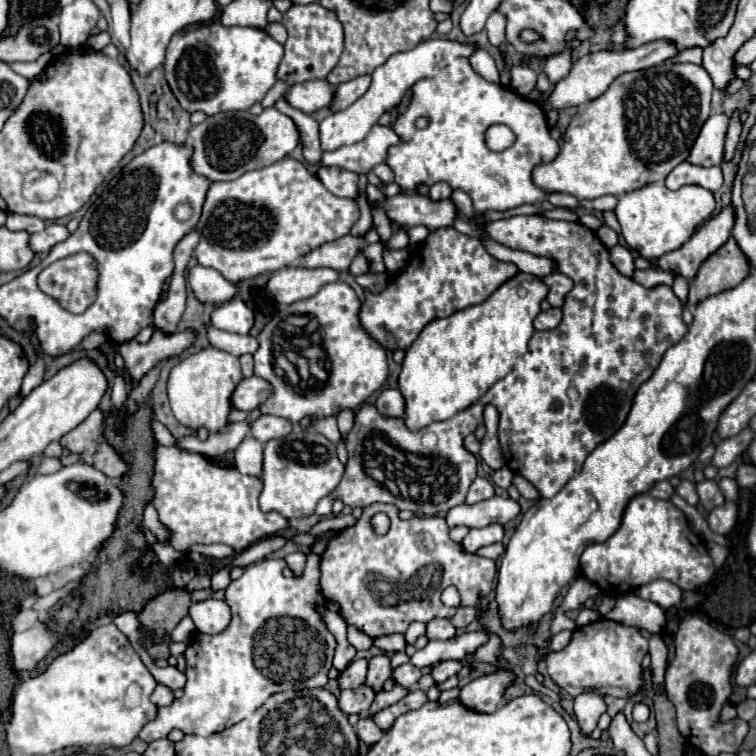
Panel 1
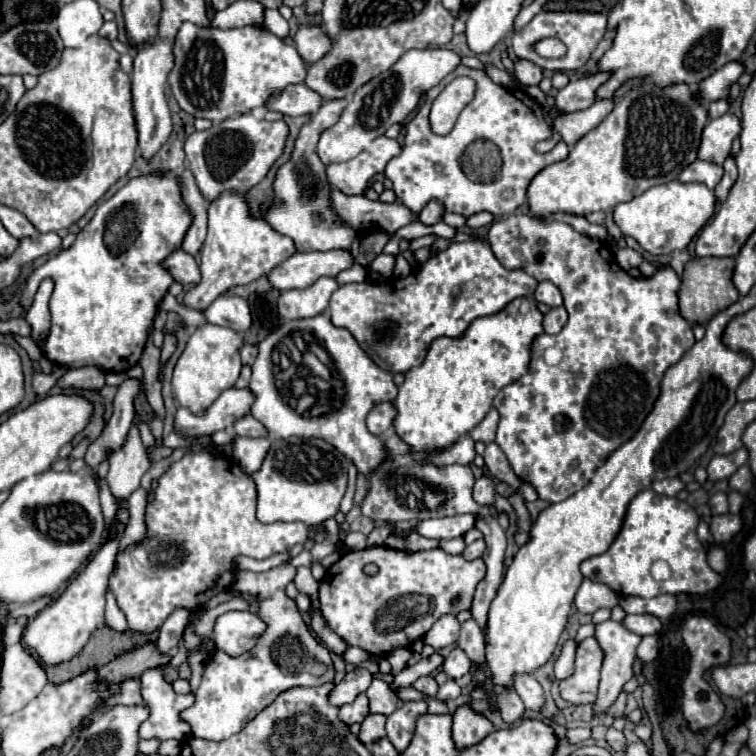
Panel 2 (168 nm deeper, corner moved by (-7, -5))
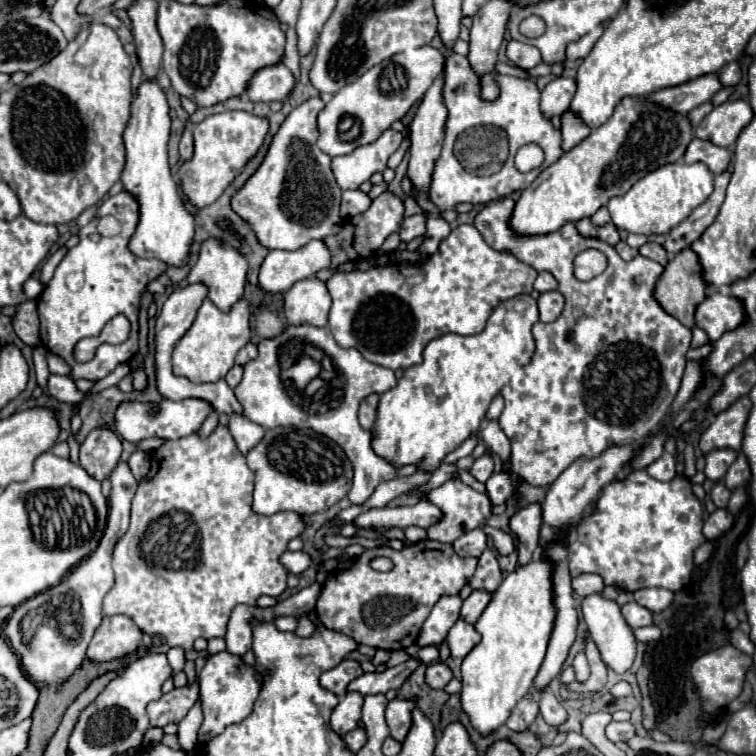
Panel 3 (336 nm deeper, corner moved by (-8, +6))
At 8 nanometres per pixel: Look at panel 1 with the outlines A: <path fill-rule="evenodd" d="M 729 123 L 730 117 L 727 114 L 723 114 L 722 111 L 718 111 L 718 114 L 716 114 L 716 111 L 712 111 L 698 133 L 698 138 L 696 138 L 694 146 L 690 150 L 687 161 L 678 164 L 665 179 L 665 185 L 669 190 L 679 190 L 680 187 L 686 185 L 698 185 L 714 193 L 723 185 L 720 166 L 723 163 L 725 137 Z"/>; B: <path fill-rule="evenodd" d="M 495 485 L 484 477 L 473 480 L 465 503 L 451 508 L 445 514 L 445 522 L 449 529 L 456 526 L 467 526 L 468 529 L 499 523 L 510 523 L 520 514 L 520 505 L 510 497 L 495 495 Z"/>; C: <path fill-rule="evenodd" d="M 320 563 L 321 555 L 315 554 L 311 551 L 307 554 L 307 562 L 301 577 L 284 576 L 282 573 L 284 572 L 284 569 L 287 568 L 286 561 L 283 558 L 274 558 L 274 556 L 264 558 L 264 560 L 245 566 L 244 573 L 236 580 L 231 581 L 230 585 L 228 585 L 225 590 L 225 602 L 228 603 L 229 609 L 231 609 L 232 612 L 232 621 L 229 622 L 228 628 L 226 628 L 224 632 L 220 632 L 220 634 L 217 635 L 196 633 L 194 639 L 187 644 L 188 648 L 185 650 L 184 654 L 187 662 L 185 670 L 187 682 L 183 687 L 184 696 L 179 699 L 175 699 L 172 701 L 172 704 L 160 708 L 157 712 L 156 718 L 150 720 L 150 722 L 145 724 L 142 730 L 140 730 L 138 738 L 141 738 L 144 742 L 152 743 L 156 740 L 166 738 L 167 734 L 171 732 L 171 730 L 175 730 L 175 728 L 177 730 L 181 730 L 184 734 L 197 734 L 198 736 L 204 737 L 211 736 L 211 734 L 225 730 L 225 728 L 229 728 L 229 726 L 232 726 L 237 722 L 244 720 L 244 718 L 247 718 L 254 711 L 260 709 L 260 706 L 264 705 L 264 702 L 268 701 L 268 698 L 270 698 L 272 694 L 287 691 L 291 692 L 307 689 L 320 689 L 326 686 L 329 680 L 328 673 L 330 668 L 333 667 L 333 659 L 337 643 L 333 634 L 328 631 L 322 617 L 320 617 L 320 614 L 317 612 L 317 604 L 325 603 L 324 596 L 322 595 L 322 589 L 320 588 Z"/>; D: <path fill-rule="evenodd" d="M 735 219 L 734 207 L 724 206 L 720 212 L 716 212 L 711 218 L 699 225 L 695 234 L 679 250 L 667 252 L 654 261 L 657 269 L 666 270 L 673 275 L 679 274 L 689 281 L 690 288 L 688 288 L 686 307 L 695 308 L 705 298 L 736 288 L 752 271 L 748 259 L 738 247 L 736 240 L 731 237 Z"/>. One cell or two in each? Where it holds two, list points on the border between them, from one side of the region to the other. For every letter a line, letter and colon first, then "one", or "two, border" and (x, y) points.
A: two, border (687, 161), (698, 165), (717, 165), (719, 167)
B: two, border (494, 495), (475, 503), (465, 503)
C: one
D: two, border (731, 237), (716, 249), (688, 280)

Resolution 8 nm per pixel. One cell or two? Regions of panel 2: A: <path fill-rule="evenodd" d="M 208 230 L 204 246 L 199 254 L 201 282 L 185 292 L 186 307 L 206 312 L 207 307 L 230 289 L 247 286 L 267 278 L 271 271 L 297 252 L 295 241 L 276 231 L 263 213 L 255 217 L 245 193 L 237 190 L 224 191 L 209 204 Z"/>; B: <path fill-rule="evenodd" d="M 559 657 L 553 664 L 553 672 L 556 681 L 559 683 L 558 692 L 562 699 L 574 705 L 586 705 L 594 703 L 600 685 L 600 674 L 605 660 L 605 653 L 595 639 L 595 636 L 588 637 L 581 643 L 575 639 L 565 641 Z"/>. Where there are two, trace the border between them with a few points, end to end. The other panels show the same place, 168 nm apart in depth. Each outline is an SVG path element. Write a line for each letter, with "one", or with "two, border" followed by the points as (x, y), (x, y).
A: one
B: two, border (578, 643), (575, 650), (573, 670), (569, 675), (557, 680)

